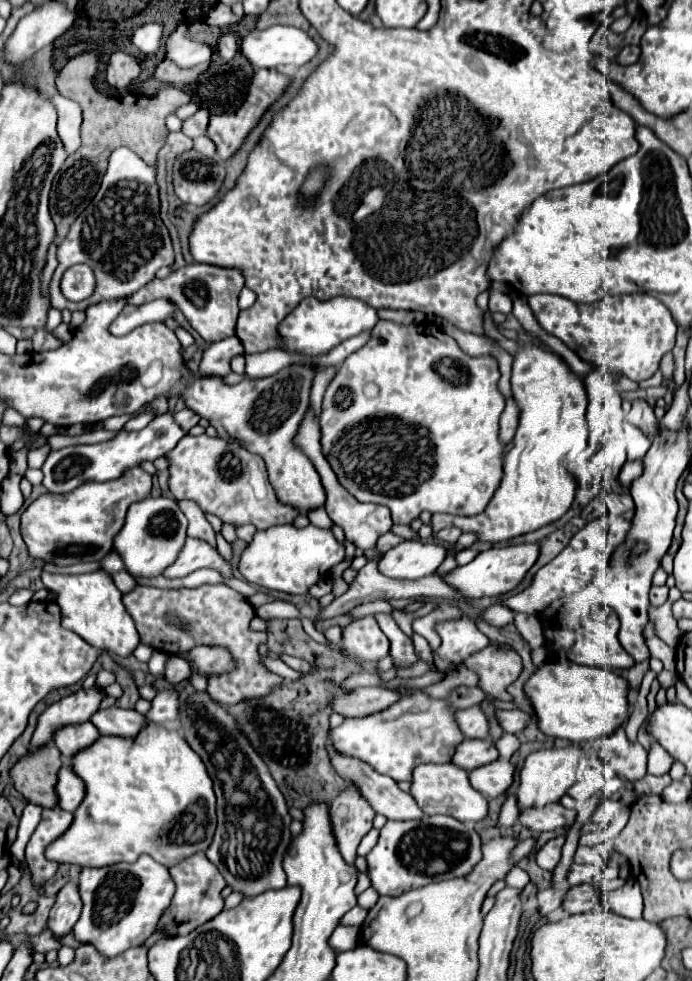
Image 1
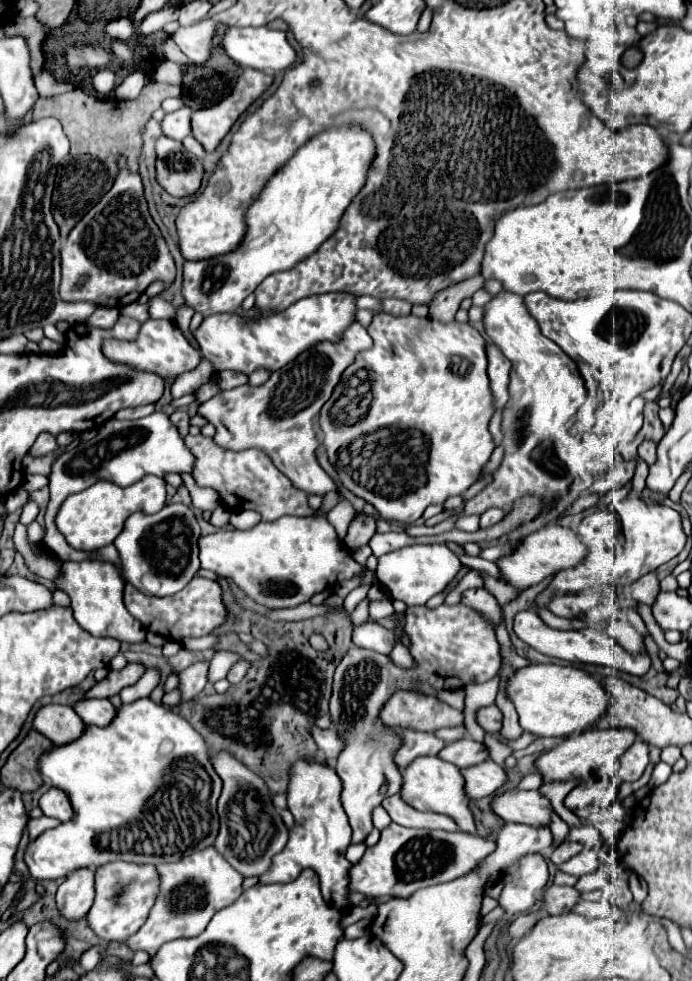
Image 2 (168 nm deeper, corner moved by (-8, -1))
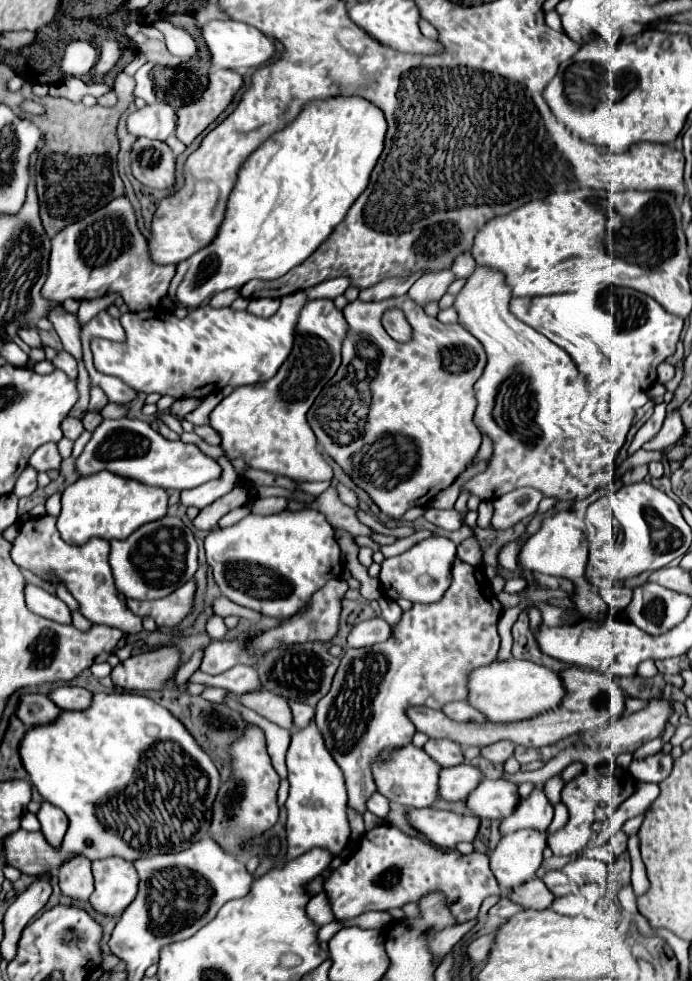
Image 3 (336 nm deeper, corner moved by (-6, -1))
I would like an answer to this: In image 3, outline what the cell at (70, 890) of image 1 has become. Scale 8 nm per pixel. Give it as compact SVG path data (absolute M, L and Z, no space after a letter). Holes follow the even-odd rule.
M75 857L61 865L59 873L59 887L65 897L75 901L87 901L93 893L93 875L91 875L91 861L85 857Z

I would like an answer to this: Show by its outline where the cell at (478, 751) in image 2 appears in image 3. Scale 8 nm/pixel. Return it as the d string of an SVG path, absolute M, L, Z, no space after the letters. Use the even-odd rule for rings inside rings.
M429 739L423 747L427 751L429 757L433 757L441 767L455 767L465 763L465 755L463 749L459 747L459 743L451 741L451 739Z

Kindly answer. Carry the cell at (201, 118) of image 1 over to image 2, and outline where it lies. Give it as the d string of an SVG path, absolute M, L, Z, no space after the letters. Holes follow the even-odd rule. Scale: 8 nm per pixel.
M181 107L173 113L167 113L161 121L161 131L169 139L183 141L187 135L191 135L191 109Z

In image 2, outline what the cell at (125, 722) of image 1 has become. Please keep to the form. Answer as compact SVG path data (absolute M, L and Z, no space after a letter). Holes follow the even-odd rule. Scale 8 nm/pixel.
M81 699L73 705L73 709L85 723L99 727L109 725L115 717L115 707L107 699Z

